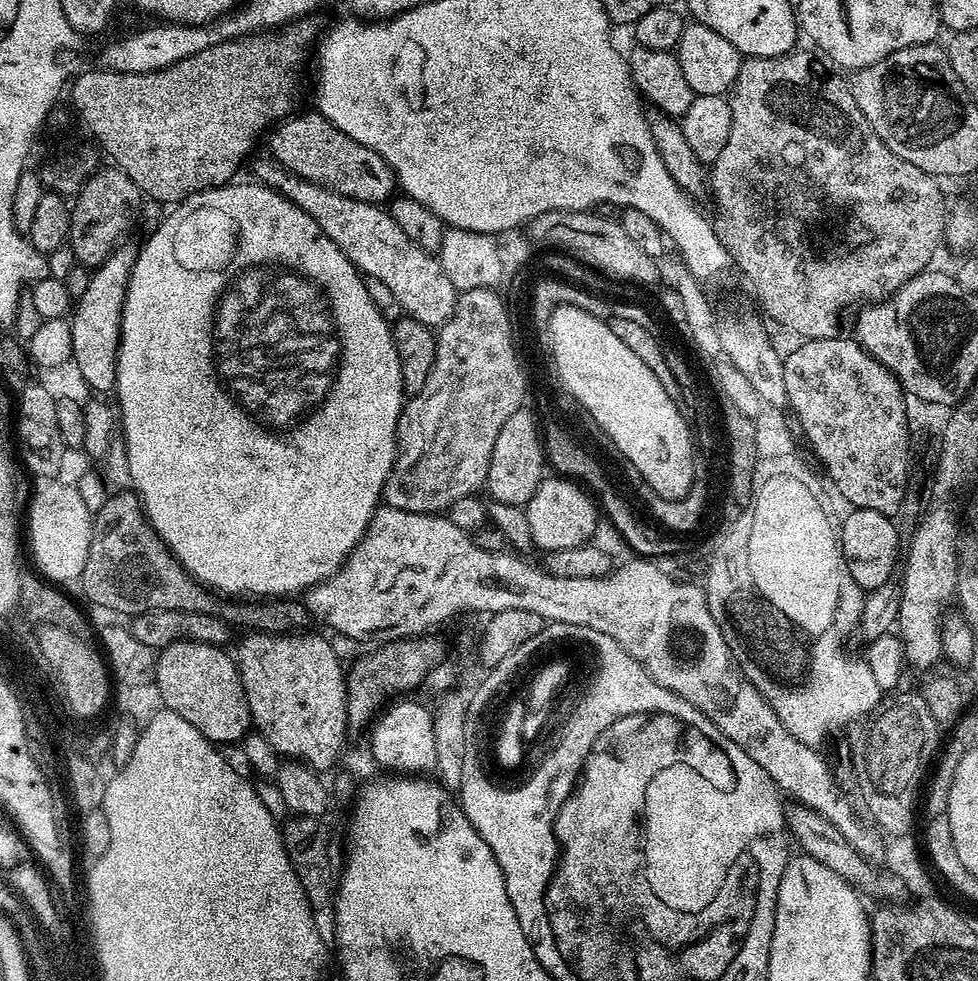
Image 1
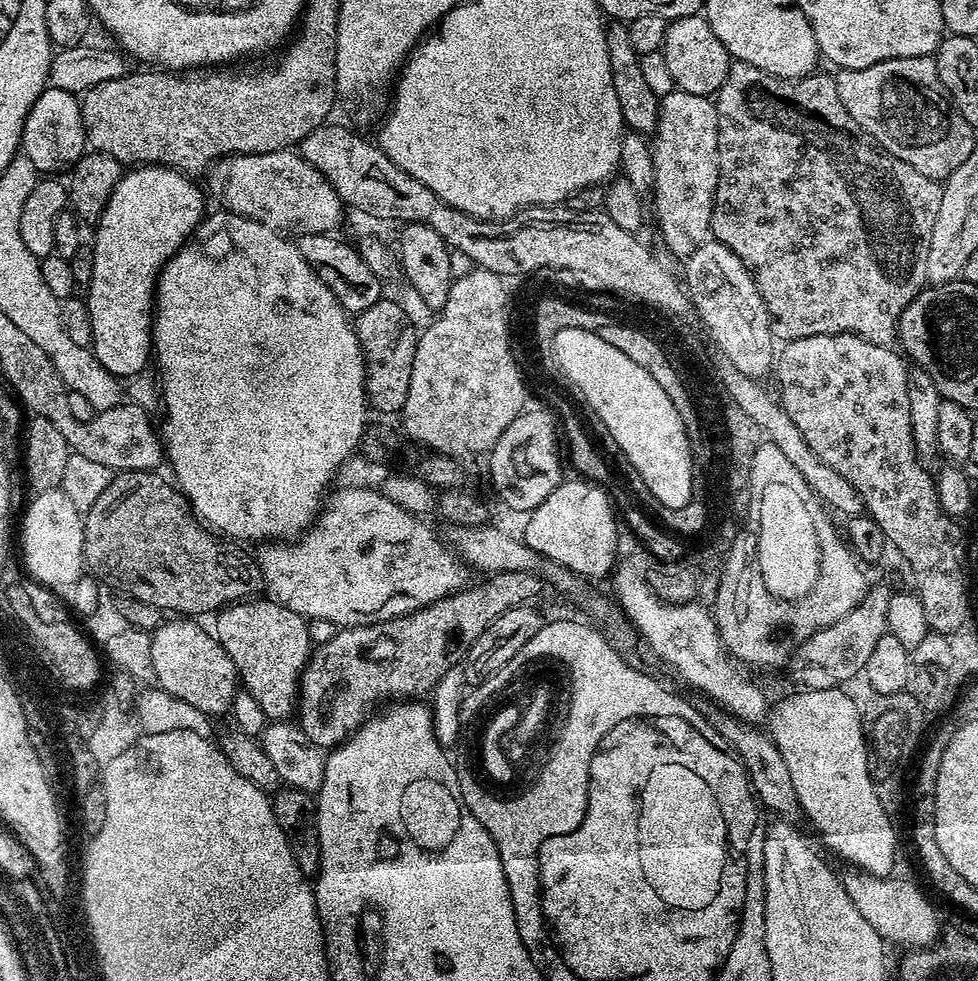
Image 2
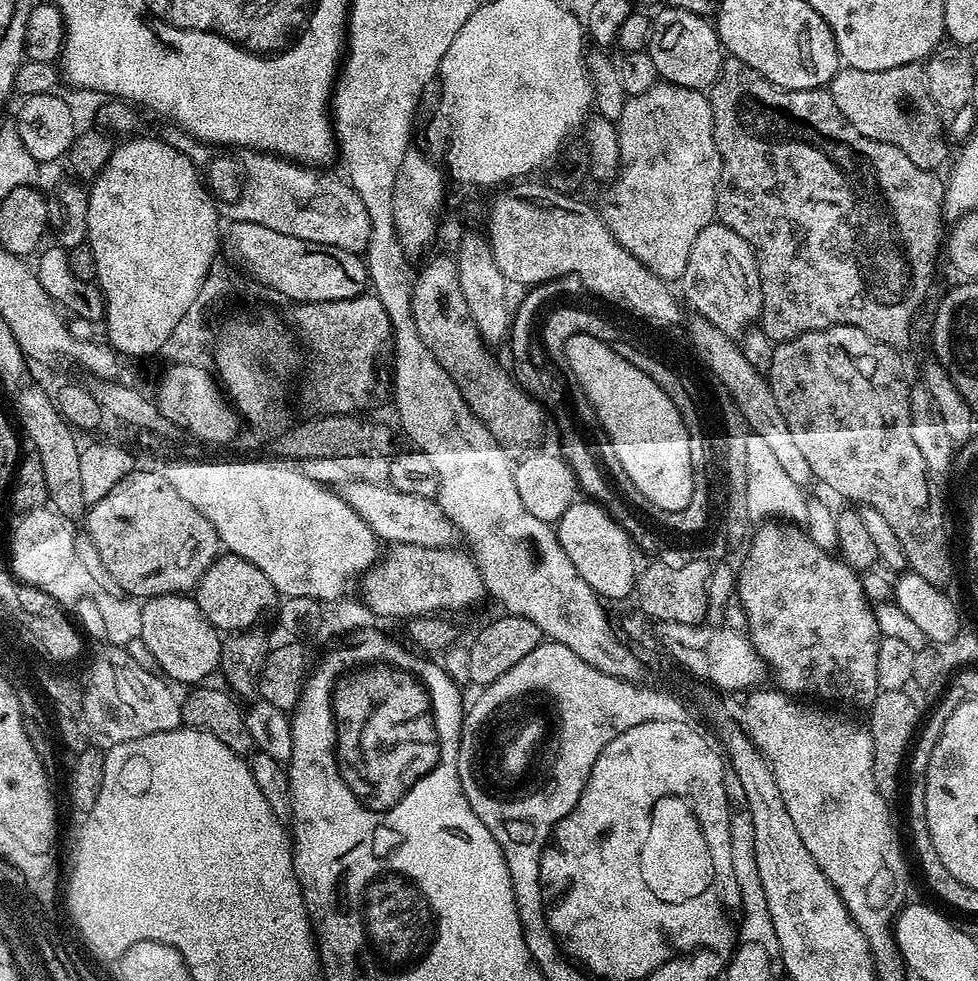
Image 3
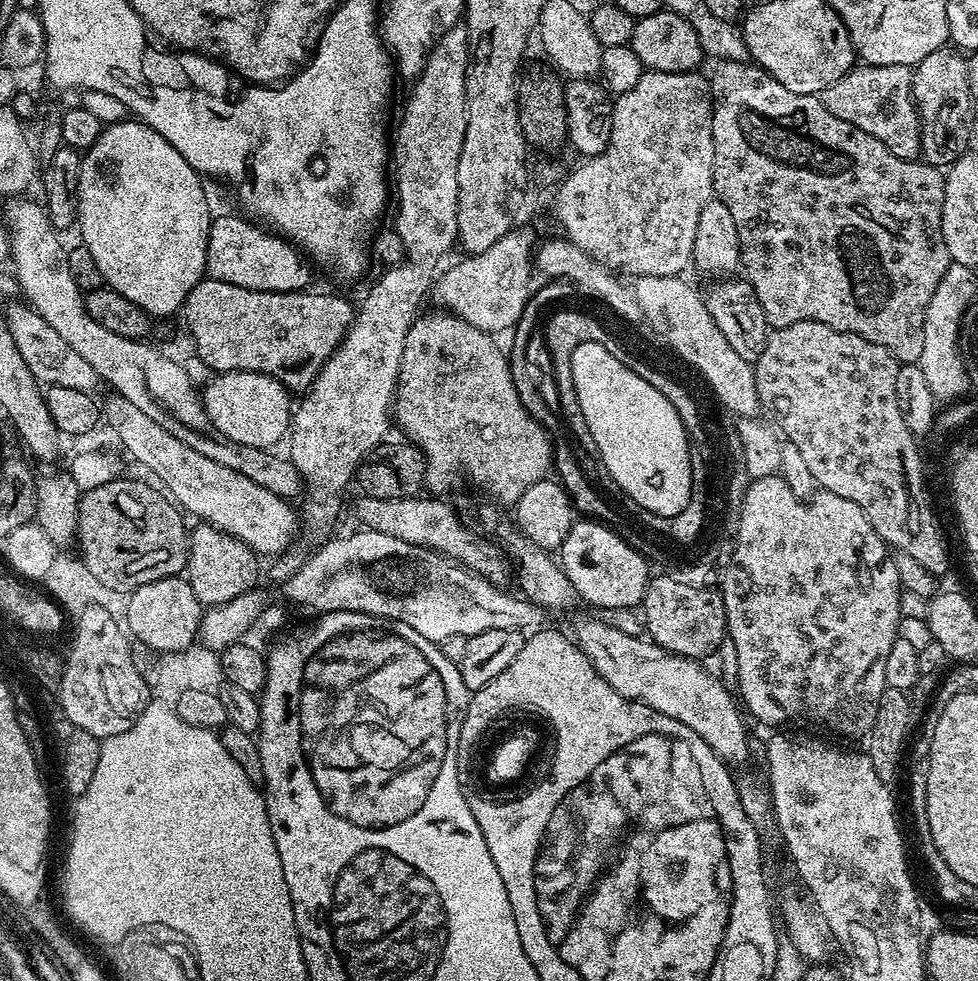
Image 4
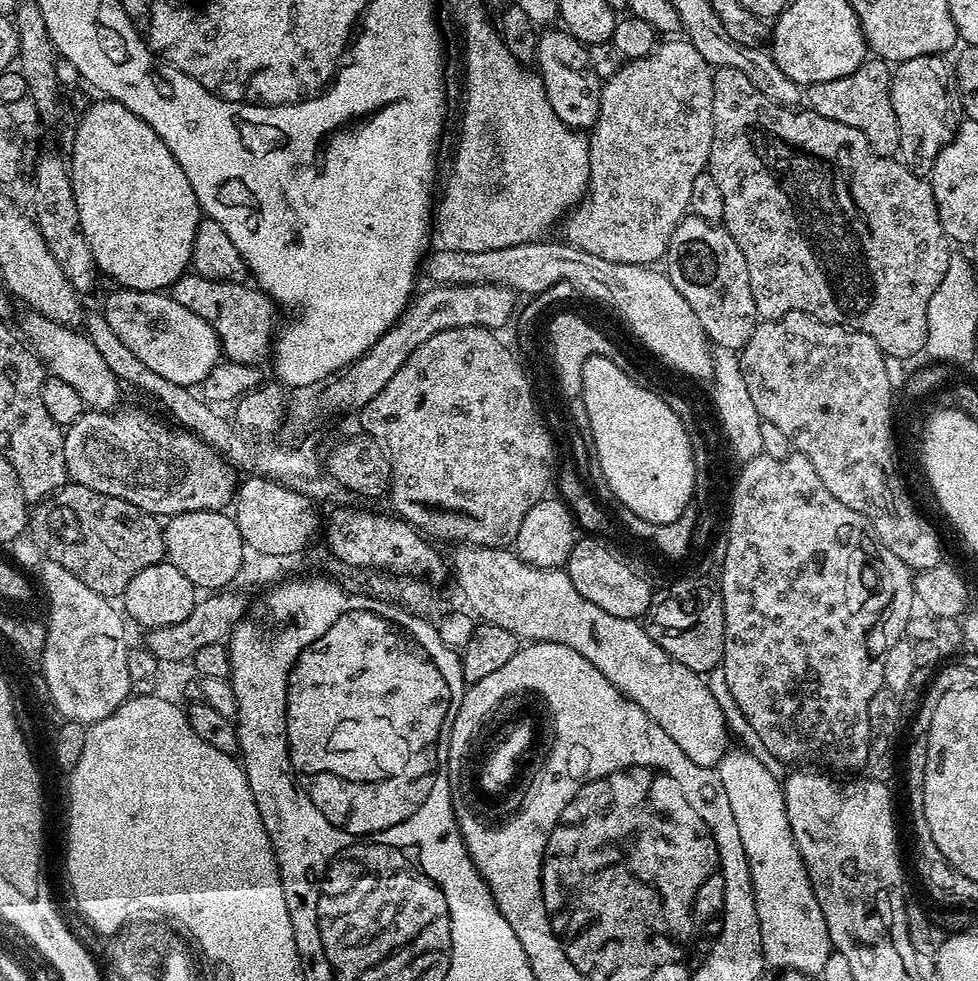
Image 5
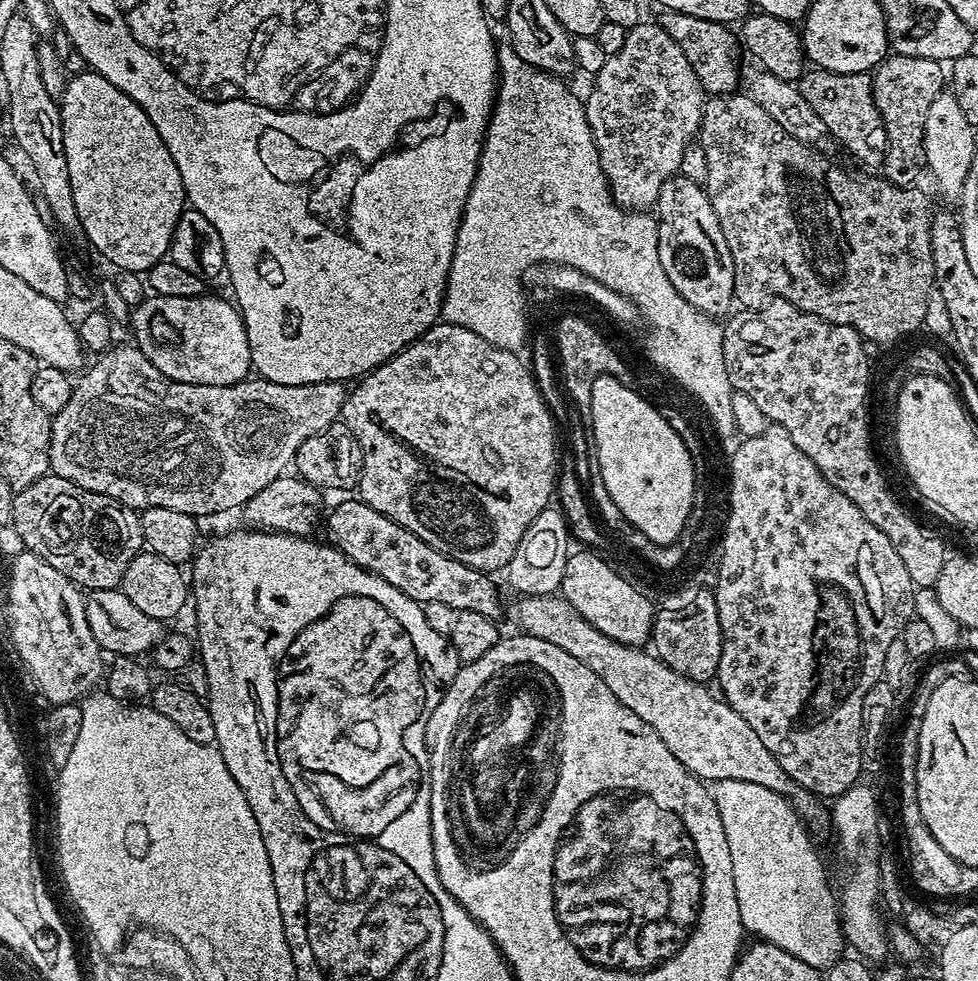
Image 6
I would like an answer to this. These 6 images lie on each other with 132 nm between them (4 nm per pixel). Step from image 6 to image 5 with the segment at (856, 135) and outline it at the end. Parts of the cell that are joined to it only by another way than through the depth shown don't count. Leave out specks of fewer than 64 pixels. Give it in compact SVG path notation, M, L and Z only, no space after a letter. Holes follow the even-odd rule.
M879 58L865 59L858 66L858 70L854 70L854 74L846 74L830 82L807 85L807 107L822 114L822 118L830 118L834 122L843 122L845 126L854 126L854 130L862 130L862 134L866 134L870 146L878 155L895 157L900 150L900 127L894 114L894 106L890 102L892 73L889 61Z

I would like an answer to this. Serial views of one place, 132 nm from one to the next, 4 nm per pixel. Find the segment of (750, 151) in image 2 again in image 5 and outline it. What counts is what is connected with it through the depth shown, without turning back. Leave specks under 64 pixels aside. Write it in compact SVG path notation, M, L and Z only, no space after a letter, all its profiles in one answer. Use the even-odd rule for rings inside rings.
M717 68L712 73L712 81L714 82L714 138L710 146L706 170L710 175L714 176L714 180L718 182L718 187L722 192L722 201L725 207L722 224L727 229L729 235L732 236L734 242L737 243L738 250L742 252L746 260L746 267L750 276L750 289L753 290L754 306L757 307L759 319L777 320L791 312L805 312L827 324L843 324L844 327L853 328L862 334L870 334L870 338L874 338L874 342L878 342L878 346L884 352L885 356L897 355L900 358L906 358L908 355L918 354L924 350L927 342L927 310L929 309L930 298L933 297L939 283L945 277L947 263L950 262L951 256L950 241L947 234L942 230L942 222L938 218L938 206L934 202L931 183L925 177L914 174L912 169L899 159L878 155L870 146L866 134L862 134L862 130L854 130L854 126L845 126L843 122L834 122L830 118L822 118L822 114L811 110L800 112L801 110L797 110L796 108L787 108L781 104L776 104L770 98L766 98L766 94L762 94L762 90L758 90L758 86L754 86L754 82L750 82L750 78L746 78L746 74L742 74L742 70Z

